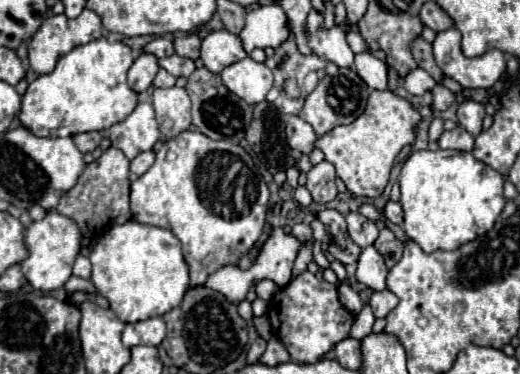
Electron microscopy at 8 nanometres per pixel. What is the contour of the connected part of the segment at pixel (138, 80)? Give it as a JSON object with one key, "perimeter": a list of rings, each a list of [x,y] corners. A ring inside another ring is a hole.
{"perimeter":[[[142,52],[134,64],[130,66],[128,70],[128,84],[132,90],[136,92],[146,92],[150,86],[152,86],[152,80],[154,76],[158,74],[160,66],[158,66],[158,58],[156,56],[150,56],[148,52]]]}

